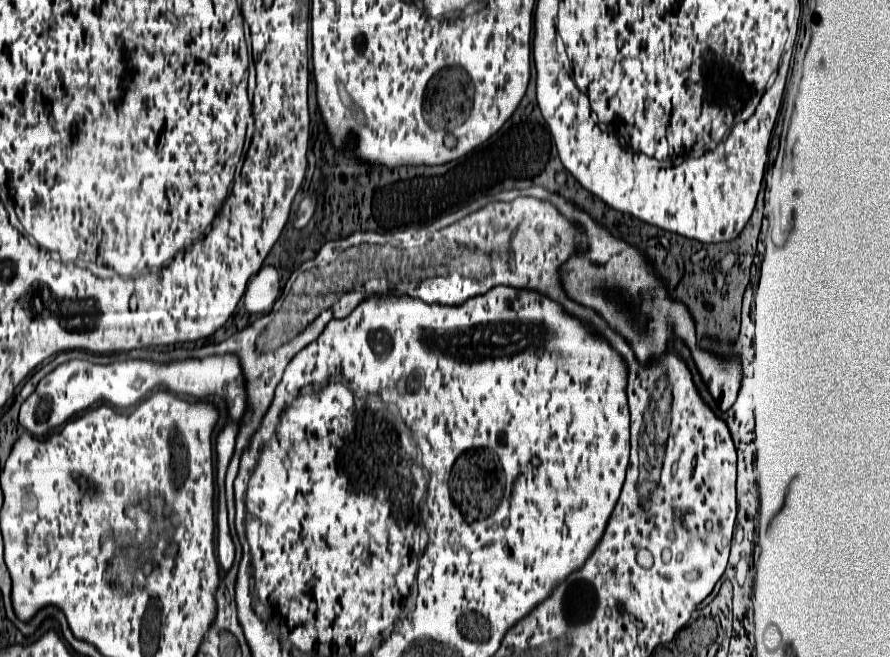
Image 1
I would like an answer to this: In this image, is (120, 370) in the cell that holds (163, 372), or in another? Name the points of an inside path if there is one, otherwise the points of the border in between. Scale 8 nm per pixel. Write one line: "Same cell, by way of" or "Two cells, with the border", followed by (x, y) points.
Same cell, by way of (142, 370)

